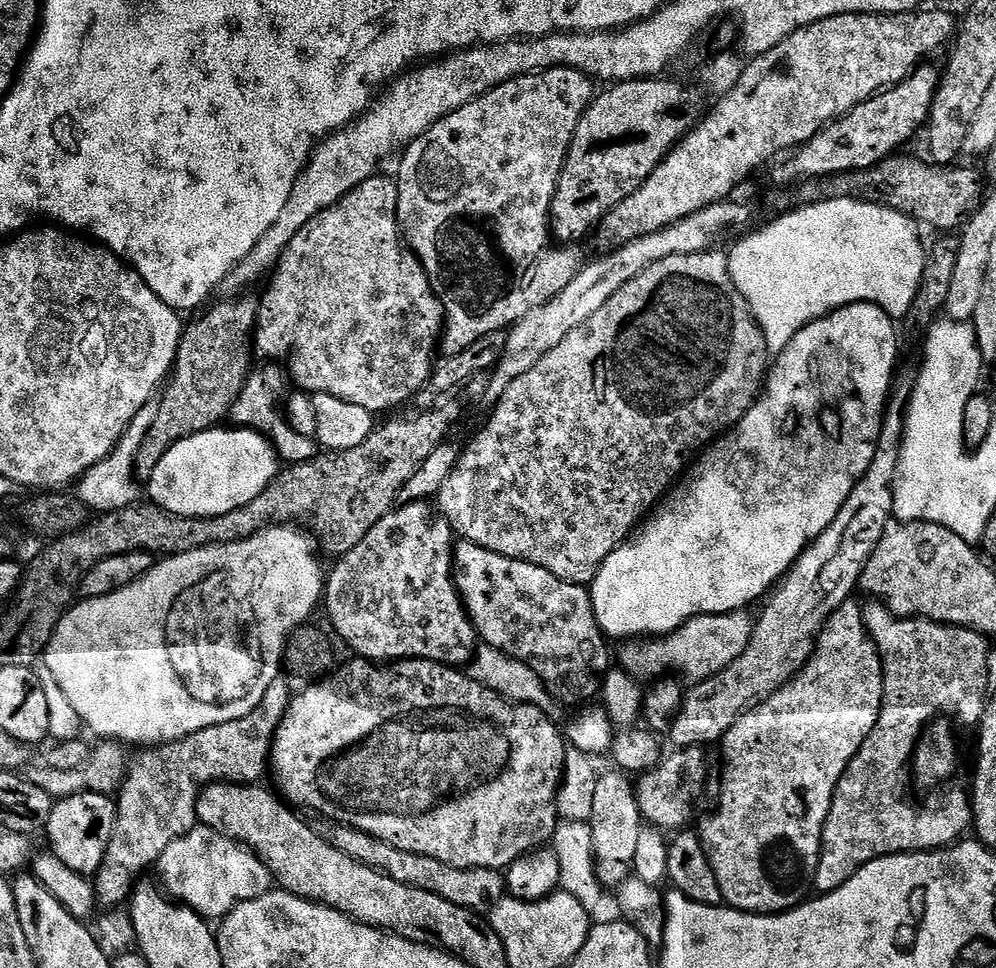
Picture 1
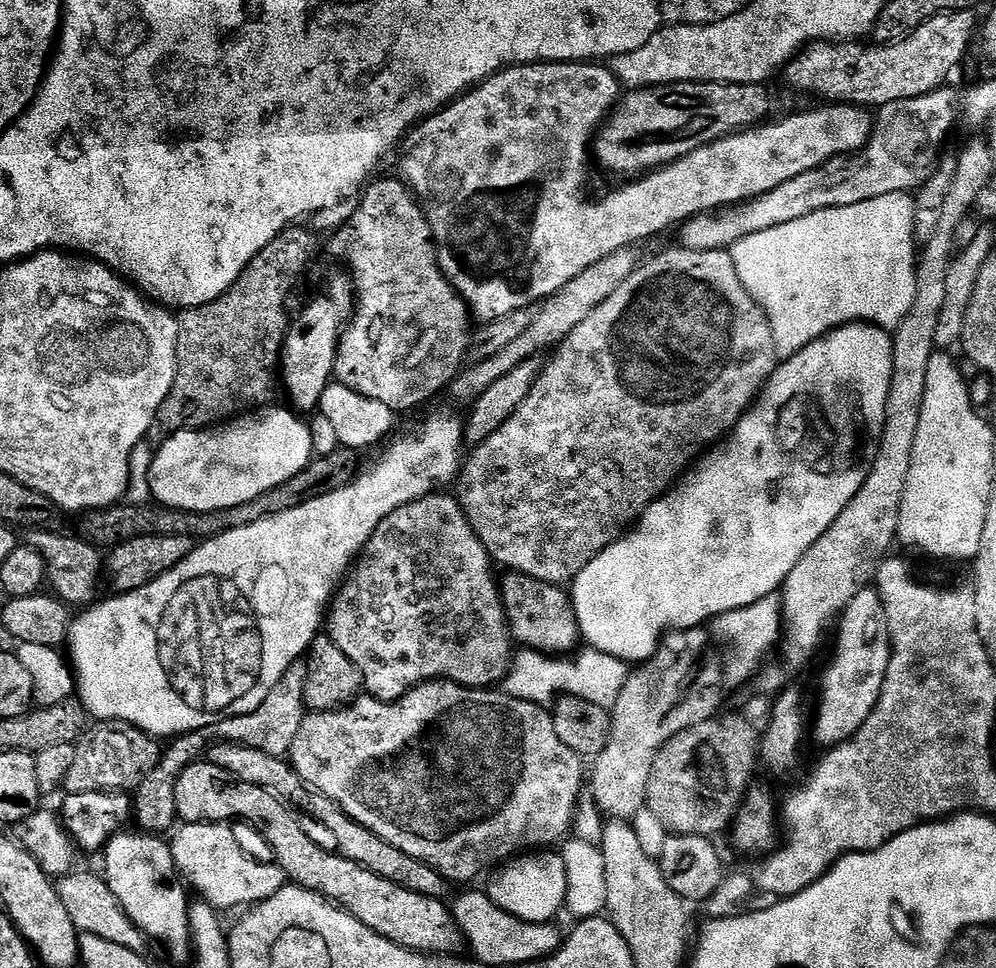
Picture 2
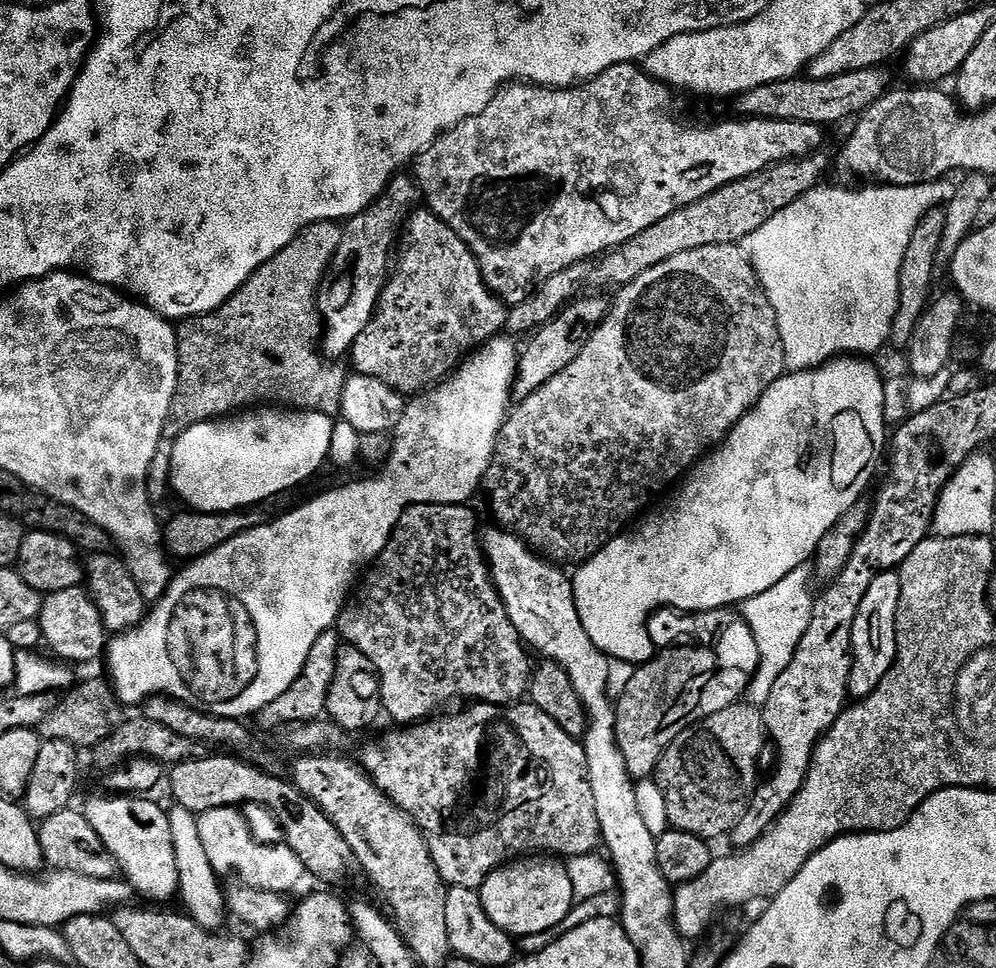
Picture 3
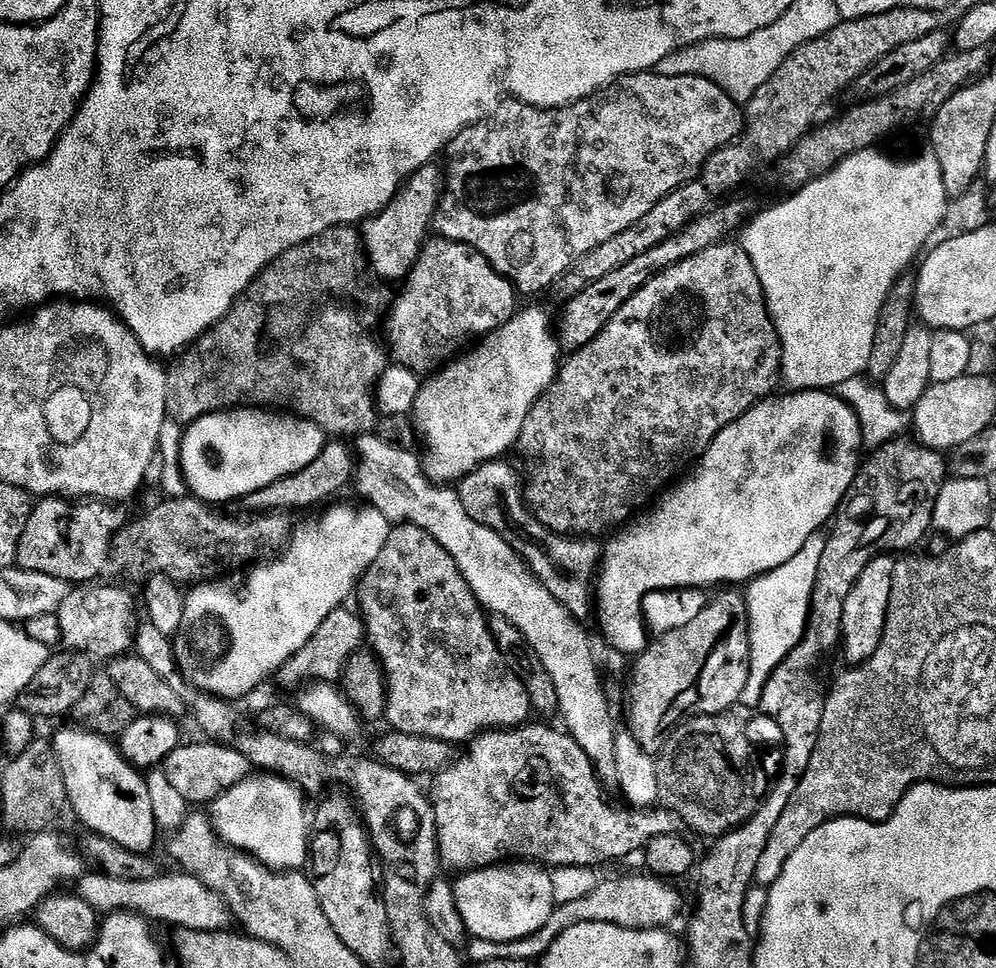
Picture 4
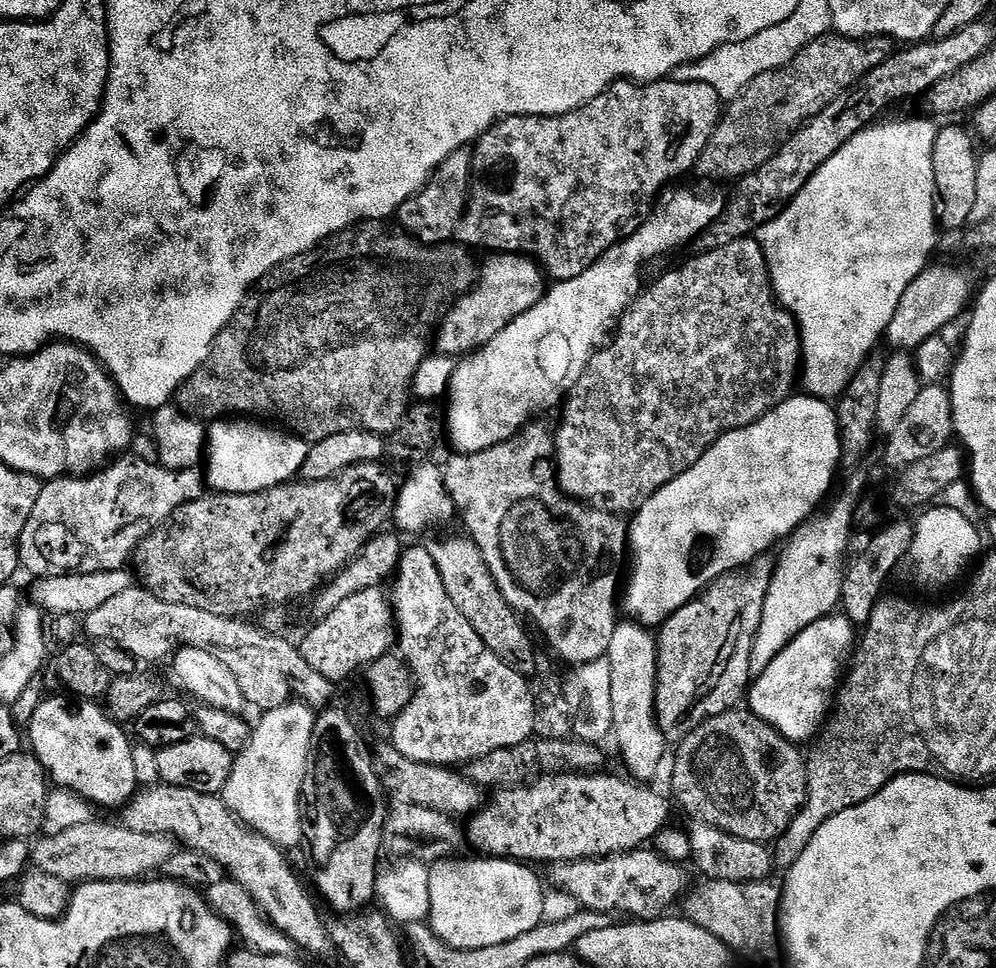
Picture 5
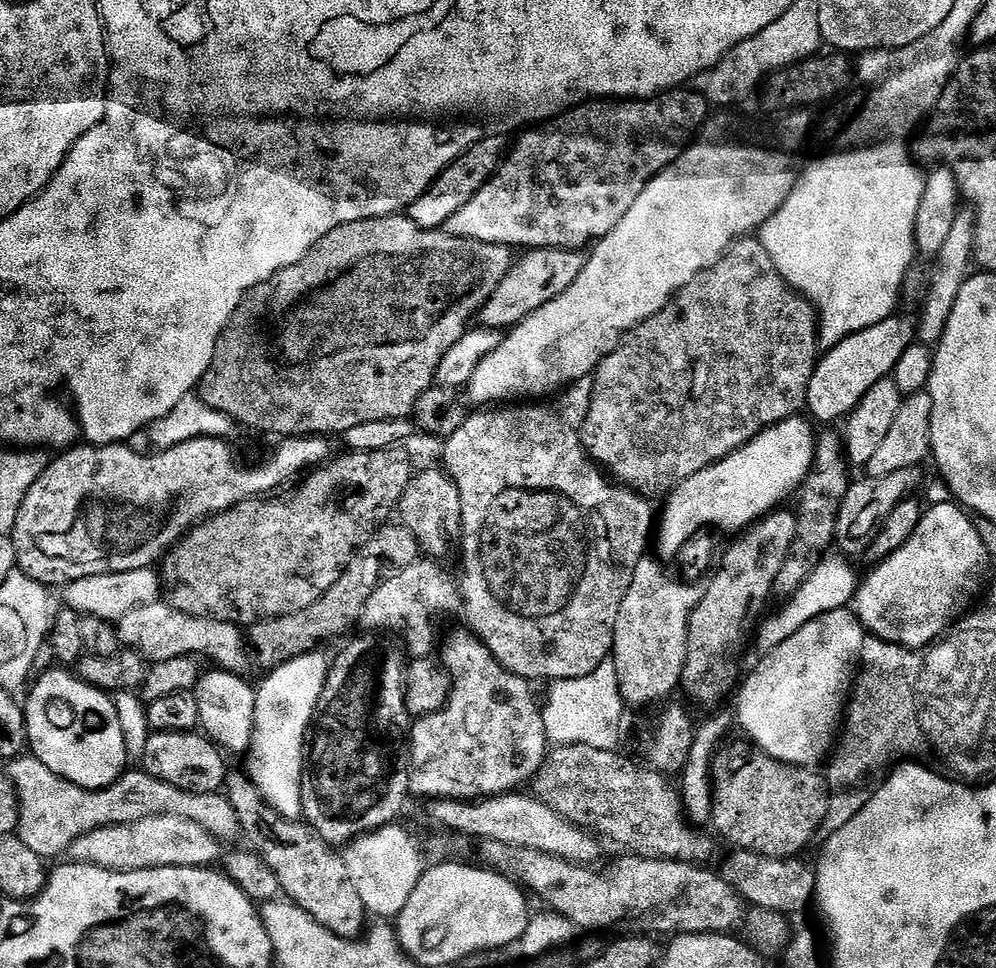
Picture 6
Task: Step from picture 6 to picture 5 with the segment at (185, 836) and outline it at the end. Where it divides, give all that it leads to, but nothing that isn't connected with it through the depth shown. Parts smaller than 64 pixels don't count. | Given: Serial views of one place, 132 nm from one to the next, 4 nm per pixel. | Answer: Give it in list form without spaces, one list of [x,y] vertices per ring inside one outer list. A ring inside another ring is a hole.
[[[93,822],[82,826],[70,826],[62,834],[44,836],[41,844],[31,849],[30,860],[39,871],[64,881],[69,886],[79,886],[90,880],[138,880],[159,873],[160,867],[174,853],[173,841],[158,832],[139,832],[125,828],[123,823],[99,824]]]

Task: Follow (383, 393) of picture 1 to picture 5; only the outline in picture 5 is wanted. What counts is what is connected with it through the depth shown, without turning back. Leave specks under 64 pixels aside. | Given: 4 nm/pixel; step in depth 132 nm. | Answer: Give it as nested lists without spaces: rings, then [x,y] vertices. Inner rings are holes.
[[[515,252],[492,254],[487,258],[489,260],[485,264],[479,265],[471,291],[464,293],[443,313],[434,340],[443,355],[464,358],[484,347],[498,333],[506,330],[514,318],[526,314],[526,310],[535,306],[545,294],[546,276],[535,260]]]

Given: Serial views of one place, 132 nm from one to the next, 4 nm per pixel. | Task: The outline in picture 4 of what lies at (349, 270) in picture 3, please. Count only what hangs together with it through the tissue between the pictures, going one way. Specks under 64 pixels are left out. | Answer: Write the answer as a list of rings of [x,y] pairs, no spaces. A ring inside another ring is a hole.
[[[435,163],[422,165],[413,176],[404,181],[404,187],[382,211],[363,221],[362,243],[366,259],[371,271],[381,281],[403,281],[418,262],[420,252],[424,249],[424,241],[429,239],[430,229],[436,218],[436,210],[440,206],[440,197],[446,187],[445,177],[441,169],[439,172],[436,167]]]

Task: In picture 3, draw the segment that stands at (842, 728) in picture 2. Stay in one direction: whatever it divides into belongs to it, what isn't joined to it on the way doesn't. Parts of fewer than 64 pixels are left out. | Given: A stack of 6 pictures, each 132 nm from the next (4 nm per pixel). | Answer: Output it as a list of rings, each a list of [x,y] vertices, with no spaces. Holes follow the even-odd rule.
[[[895,571],[879,572],[872,579],[862,602],[856,611],[850,633],[850,667],[848,670],[847,695],[852,698],[863,698],[876,689],[878,682],[890,670],[892,656],[880,652],[884,640],[891,641],[894,636],[896,607],[900,597],[900,578]]]

